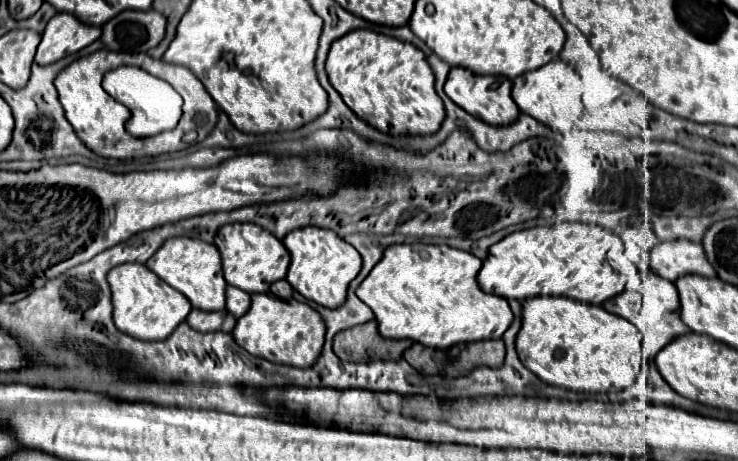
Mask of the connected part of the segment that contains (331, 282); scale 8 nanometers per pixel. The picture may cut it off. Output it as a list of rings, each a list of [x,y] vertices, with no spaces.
[[[306,226],[292,230],[290,234],[284,236],[282,240],[292,256],[290,268],[286,274],[286,280],[292,284],[294,290],[298,290],[304,298],[314,300],[320,306],[328,308],[338,308],[346,300],[348,284],[358,276],[362,258],[360,254],[346,242],[342,240],[336,232],[316,228],[316,226]]]

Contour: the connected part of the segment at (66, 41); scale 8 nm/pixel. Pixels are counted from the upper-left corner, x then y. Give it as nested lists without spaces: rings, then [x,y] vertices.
[[[58,12],[46,24],[34,62],[40,66],[58,62],[98,40],[100,34],[102,28],[88,26],[68,12]]]

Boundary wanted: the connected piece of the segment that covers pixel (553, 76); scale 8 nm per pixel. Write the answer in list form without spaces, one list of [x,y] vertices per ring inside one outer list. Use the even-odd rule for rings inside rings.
[[[552,60],[538,68],[536,72],[528,72],[524,76],[518,76],[512,84],[512,100],[520,108],[520,112],[532,116],[540,124],[548,126],[550,130],[556,130],[560,134],[566,134],[574,130],[576,118],[582,116],[582,86],[580,86],[580,76],[578,72],[562,62],[562,60]]]

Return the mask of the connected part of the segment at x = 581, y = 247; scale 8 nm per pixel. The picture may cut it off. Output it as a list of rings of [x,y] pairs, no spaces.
[[[562,222],[526,228],[490,246],[488,258],[478,272],[478,284],[484,292],[502,298],[566,296],[586,304],[602,304],[624,290],[624,244],[610,230],[594,224]]]

